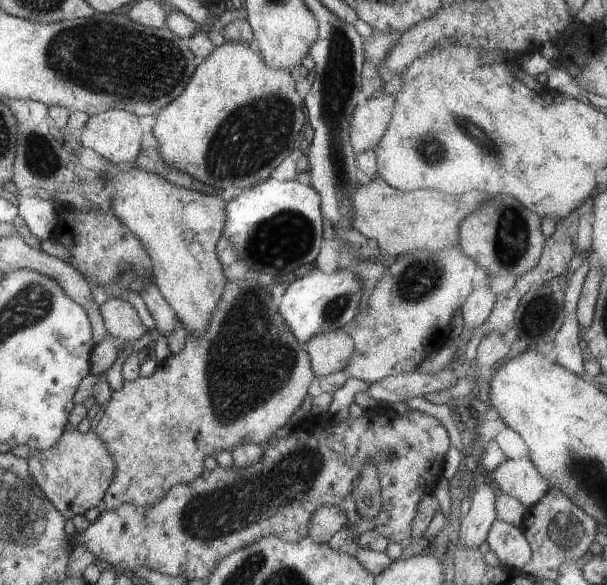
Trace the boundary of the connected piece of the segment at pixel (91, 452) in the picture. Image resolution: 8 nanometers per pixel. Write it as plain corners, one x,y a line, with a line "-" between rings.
76,429
64,430
62,435
48,449
30,451
27,466
30,475
42,493
65,518
84,515
87,509
98,505
113,478
113,471
116,469
116,464
109,452
106,451
103,441
100,441
92,431
88,430
81,434

